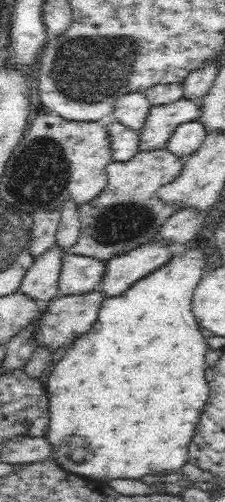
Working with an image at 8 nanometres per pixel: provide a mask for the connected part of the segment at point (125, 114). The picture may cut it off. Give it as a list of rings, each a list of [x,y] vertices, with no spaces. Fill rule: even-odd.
[[[132,92],[121,95],[114,104],[112,113],[122,125],[132,130],[140,131],[146,123],[150,102],[142,92]]]

